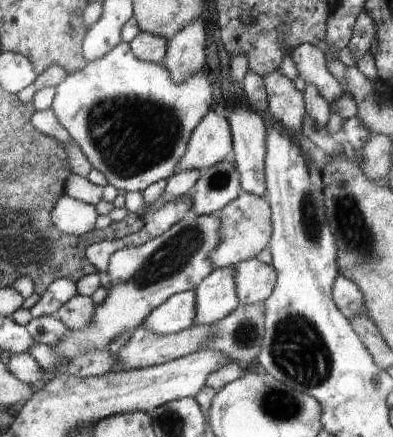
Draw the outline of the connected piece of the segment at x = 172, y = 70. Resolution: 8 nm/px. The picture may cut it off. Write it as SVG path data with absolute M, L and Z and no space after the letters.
M199 16L171 37L161 64L168 69L174 83L180 85L182 81L186 81L186 77L192 77L194 73L204 69L205 49L204 19Z

